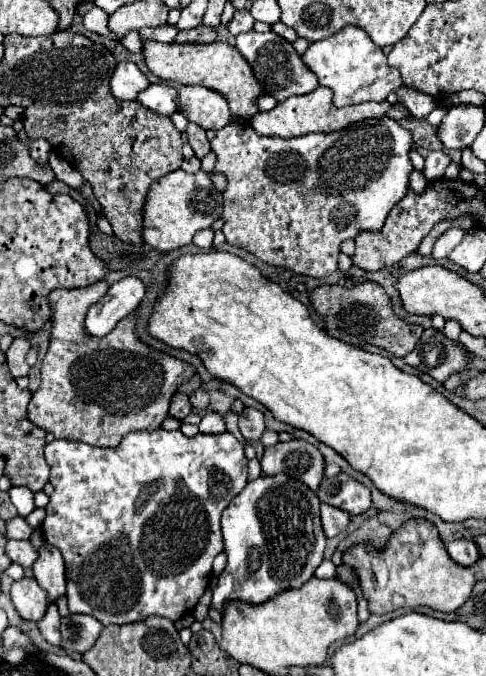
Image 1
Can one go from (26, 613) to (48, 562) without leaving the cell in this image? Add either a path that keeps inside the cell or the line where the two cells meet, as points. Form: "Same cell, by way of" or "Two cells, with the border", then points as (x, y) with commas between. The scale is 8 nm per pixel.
Two cells, with the border (30, 573), (33, 575), (34, 578), (36, 578), (38, 584), (42, 588), (44, 588), (44, 590), (46, 590), (48, 606)

